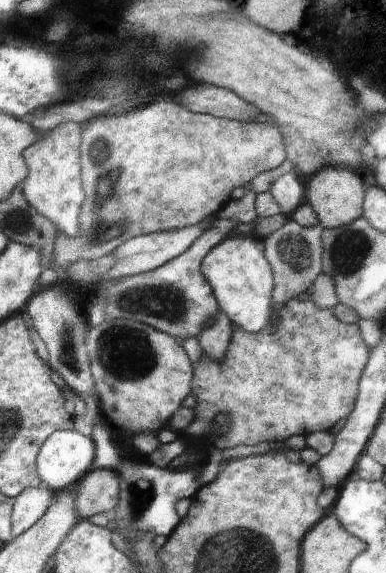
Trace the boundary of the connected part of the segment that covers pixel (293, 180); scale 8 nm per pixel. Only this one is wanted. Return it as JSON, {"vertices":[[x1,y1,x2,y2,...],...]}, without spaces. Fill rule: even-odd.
{"vertices":[[294,171,275,175,268,190,282,207,282,214,289,218,299,205,308,203,305,197,306,189,302,187,299,176]]}

